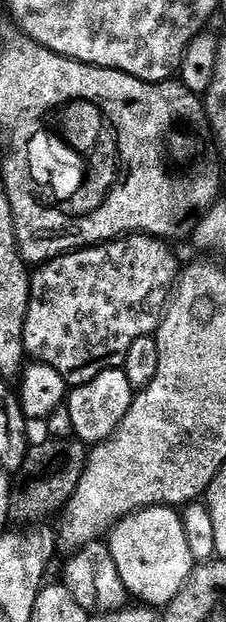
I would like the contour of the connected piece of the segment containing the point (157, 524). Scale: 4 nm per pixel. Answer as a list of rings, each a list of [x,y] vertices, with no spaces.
[[[170,506],[141,508],[125,516],[109,533],[108,547],[127,593],[146,606],[171,604],[196,567],[188,540],[184,538],[182,517]]]

